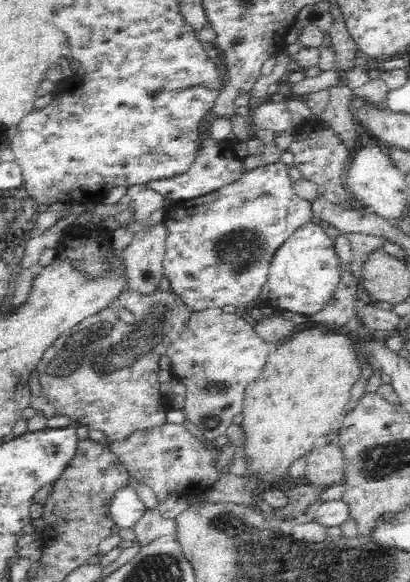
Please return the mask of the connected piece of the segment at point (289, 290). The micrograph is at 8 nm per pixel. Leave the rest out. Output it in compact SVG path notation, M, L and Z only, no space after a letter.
M309 221L295 230L271 257L268 278L259 299L274 310L310 318L331 301L341 274L333 239L323 231L320 224Z

